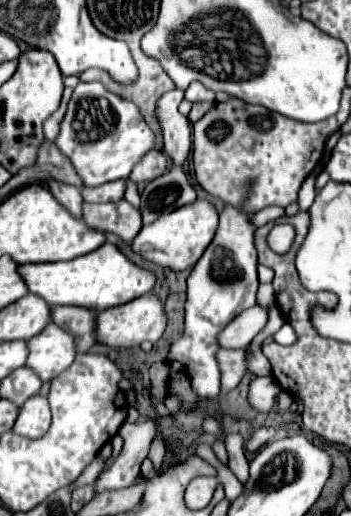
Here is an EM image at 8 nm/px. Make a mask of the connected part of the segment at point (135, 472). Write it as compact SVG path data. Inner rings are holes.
M152 420L142 424L126 422L120 428L120 436L124 438L124 448L108 466L108 470L104 470L96 480L96 492L118 490L136 484L140 478L140 464L148 456L154 434L156 426Z

